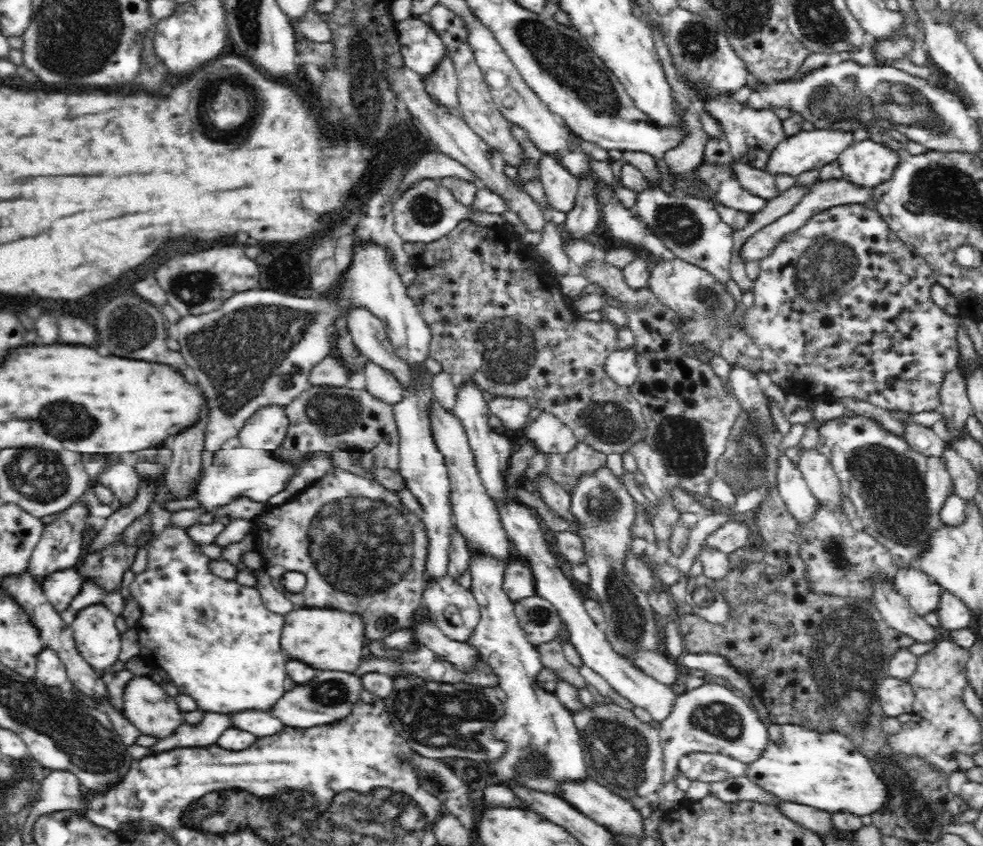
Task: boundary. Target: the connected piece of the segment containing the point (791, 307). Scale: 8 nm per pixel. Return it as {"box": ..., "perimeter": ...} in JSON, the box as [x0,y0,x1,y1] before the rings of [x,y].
{"box":[743,204,959,414],"perimeter":[[[845,204],[823,210],[811,216],[802,228],[784,237],[780,244],[758,263],[760,271],[752,288],[754,304],[745,311],[743,329],[762,353],[762,371],[768,373],[770,379],[776,382],[776,385],[780,385],[786,394],[791,393],[809,400],[833,402],[838,402],[837,399],[843,397],[856,397],[884,410],[898,409],[911,414],[937,411],[940,405],[939,389],[942,379],[946,372],[957,370],[959,364],[959,322],[932,301],[930,289],[938,283],[936,273],[930,270],[930,266],[920,255],[913,254],[912,249],[890,230],[873,206]]]}

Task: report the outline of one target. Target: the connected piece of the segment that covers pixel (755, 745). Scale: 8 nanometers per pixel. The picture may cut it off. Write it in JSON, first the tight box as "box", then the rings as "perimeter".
{"box":[658,684,768,784],"perimeter":[[[707,684],[687,690],[674,698],[674,706],[667,718],[659,722],[658,735],[665,766],[663,784],[673,779],[679,770],[679,760],[690,753],[708,752],[725,754],[750,764],[760,756],[768,742],[766,725],[743,698],[736,696],[724,685]]]}

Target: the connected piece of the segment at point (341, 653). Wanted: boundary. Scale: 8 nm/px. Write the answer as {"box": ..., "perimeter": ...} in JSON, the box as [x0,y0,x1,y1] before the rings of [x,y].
{"box":[280,607,364,673],"perimeter":[[[321,607],[298,608],[284,616],[280,651],[288,661],[300,661],[319,671],[354,673],[363,659],[362,648],[364,648],[362,617]]]}

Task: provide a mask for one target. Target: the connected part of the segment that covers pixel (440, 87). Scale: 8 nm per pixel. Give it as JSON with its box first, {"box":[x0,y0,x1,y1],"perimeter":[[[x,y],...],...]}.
{"box":[424,55,460,114],"perimeter":[[[449,55],[440,61],[434,73],[424,80],[424,90],[442,107],[454,114],[460,114],[457,95],[459,80]]]}

